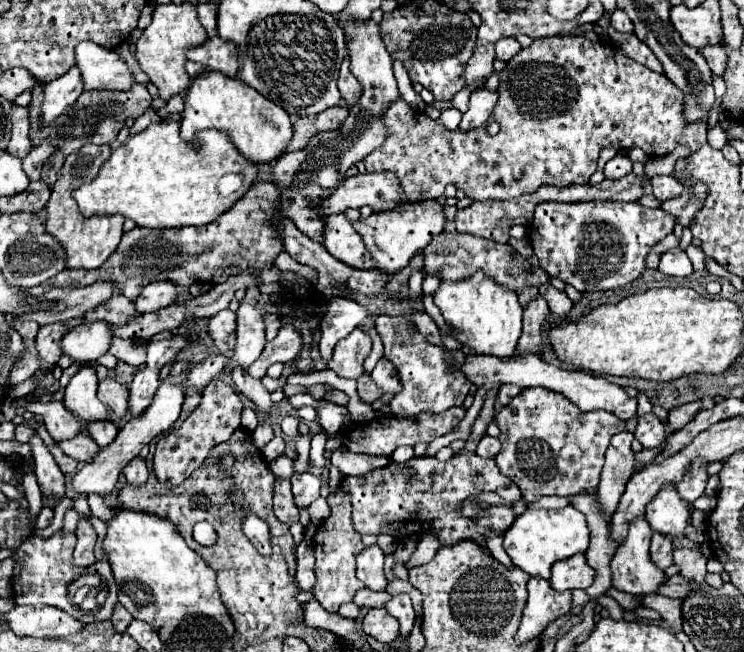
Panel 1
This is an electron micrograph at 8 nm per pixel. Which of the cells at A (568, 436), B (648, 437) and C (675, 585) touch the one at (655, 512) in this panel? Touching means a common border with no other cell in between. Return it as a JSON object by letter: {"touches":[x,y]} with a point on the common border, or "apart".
{"A":"apart","B":"apart","C":"apart"}

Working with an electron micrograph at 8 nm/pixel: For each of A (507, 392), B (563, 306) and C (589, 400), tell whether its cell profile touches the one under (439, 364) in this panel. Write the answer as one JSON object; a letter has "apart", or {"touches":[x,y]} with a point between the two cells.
{"A":"apart","B":"apart","C":{"touches":[464,372]}}

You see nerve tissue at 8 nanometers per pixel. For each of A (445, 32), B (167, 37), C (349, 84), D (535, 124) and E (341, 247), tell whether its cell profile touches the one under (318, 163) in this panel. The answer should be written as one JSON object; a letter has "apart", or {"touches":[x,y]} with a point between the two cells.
{"A":{"touches":[383,43]},"B":"apart","C":{"touches":[355,78]},"D":{"touches":[388,130]},"E":{"touches":[323,232]}}

